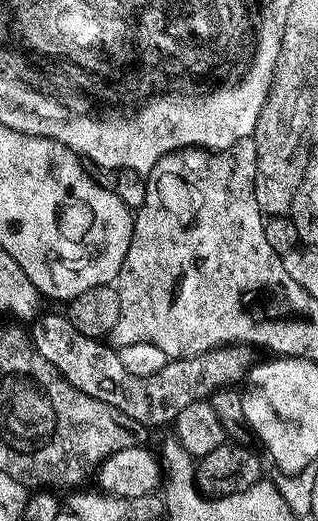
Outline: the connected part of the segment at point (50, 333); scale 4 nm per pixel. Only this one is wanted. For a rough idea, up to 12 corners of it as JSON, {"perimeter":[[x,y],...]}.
{"perimeter":[[65,314],[32,344],[80,393],[134,425],[245,380],[253,346],[223,345],[132,377],[113,346]]}

